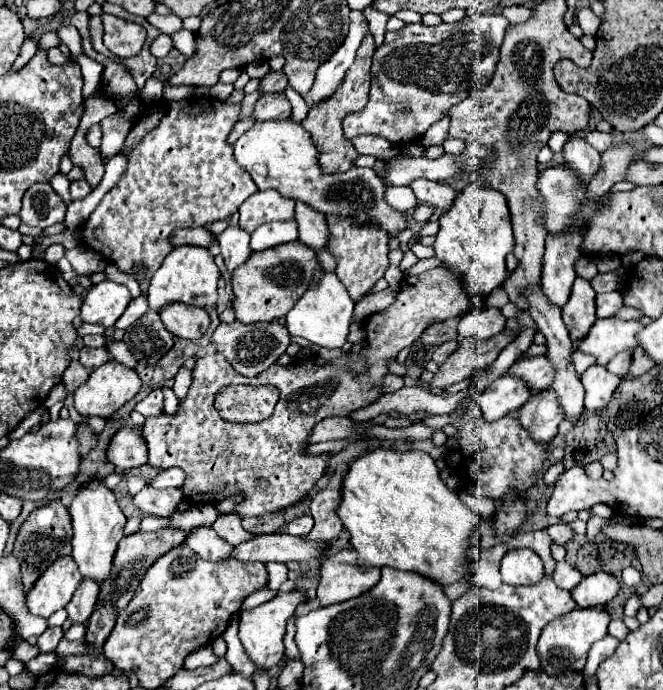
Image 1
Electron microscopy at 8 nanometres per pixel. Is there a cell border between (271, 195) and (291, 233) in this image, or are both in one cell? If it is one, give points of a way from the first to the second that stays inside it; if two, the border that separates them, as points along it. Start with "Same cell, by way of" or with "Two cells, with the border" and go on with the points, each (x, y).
Two cells, with the border (251, 234), (258, 227), (260, 227), (260, 225), (265, 225), (269, 222), (294, 220)

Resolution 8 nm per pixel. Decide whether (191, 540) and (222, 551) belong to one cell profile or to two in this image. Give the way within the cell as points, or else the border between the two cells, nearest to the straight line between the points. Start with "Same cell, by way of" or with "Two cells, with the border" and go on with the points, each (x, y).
Same cell, by way of (218, 549)

